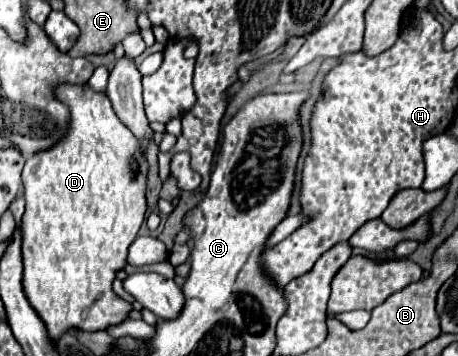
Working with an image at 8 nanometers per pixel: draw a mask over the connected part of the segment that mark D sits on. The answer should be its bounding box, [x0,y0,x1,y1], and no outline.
[21,83,149,339]

